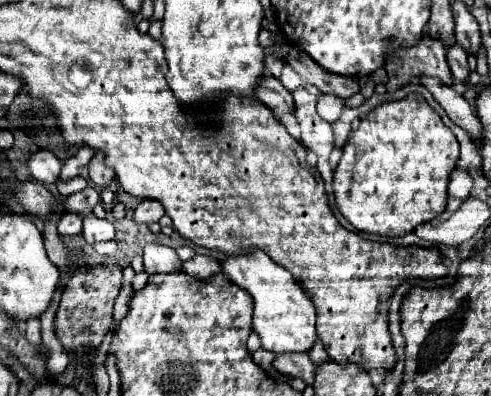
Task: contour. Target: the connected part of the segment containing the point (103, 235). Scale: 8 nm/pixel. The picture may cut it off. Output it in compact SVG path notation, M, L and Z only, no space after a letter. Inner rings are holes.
M87 216L83 220L83 232L81 236L85 238L87 244L97 244L97 242L105 242L105 240L113 240L115 236L115 230L113 230L113 224L109 220L101 220L101 218L95 218L95 216Z

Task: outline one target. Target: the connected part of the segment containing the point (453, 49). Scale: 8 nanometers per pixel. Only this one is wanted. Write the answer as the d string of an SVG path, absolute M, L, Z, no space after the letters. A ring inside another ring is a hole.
M459 44L447 46L447 64L453 72L455 82L465 82L467 80L469 66L467 66L467 52L465 52L463 46L459 46Z

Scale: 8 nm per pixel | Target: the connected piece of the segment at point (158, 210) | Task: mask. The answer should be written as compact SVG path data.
M143 200L135 210L133 210L133 220L137 224L151 224L157 222L163 216L163 206L159 200Z

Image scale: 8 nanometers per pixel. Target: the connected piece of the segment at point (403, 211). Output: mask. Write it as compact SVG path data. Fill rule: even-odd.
M409 94L403 100L385 102L373 108L351 134L343 148L343 156L335 168L333 194L339 212L361 232L403 236L415 226L433 220L445 210L449 174L457 166L459 142L443 124L439 114L419 94Z

